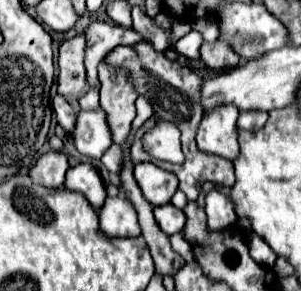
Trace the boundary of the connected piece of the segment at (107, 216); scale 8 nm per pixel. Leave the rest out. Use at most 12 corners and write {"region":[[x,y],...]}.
{"region":[[118,195],[100,209],[108,237],[138,237],[134,205]]}

